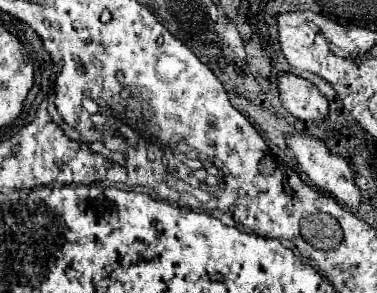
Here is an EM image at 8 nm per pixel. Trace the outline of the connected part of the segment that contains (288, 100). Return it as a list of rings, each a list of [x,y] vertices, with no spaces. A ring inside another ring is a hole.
[[[278,74],[278,92],[282,106],[300,120],[324,120],[328,116],[328,100],[308,80],[296,74]]]

